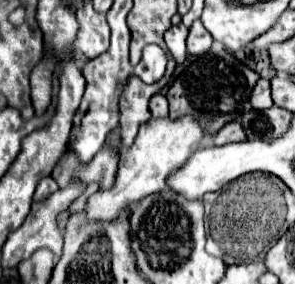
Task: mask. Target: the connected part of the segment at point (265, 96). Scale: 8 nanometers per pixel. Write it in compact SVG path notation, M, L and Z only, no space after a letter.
M260 77L258 83L252 89L250 95L250 103L254 109L268 109L272 105L272 97L270 97L270 79Z

